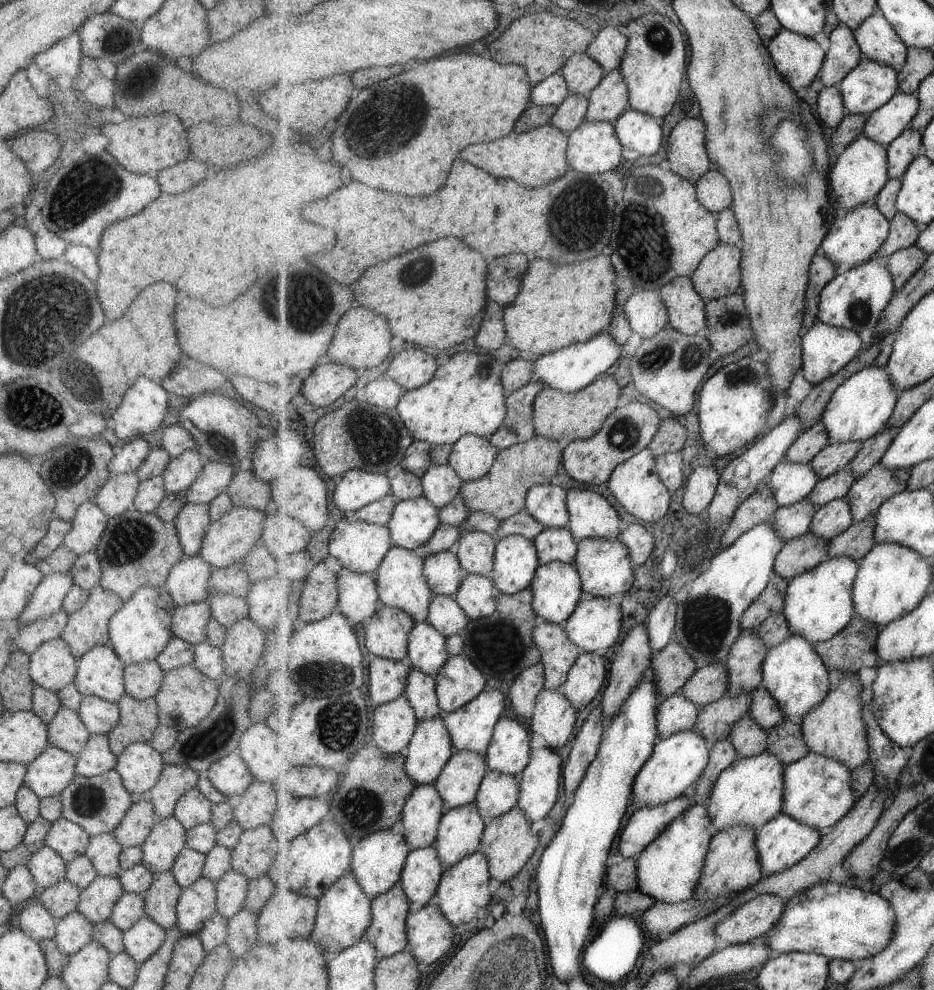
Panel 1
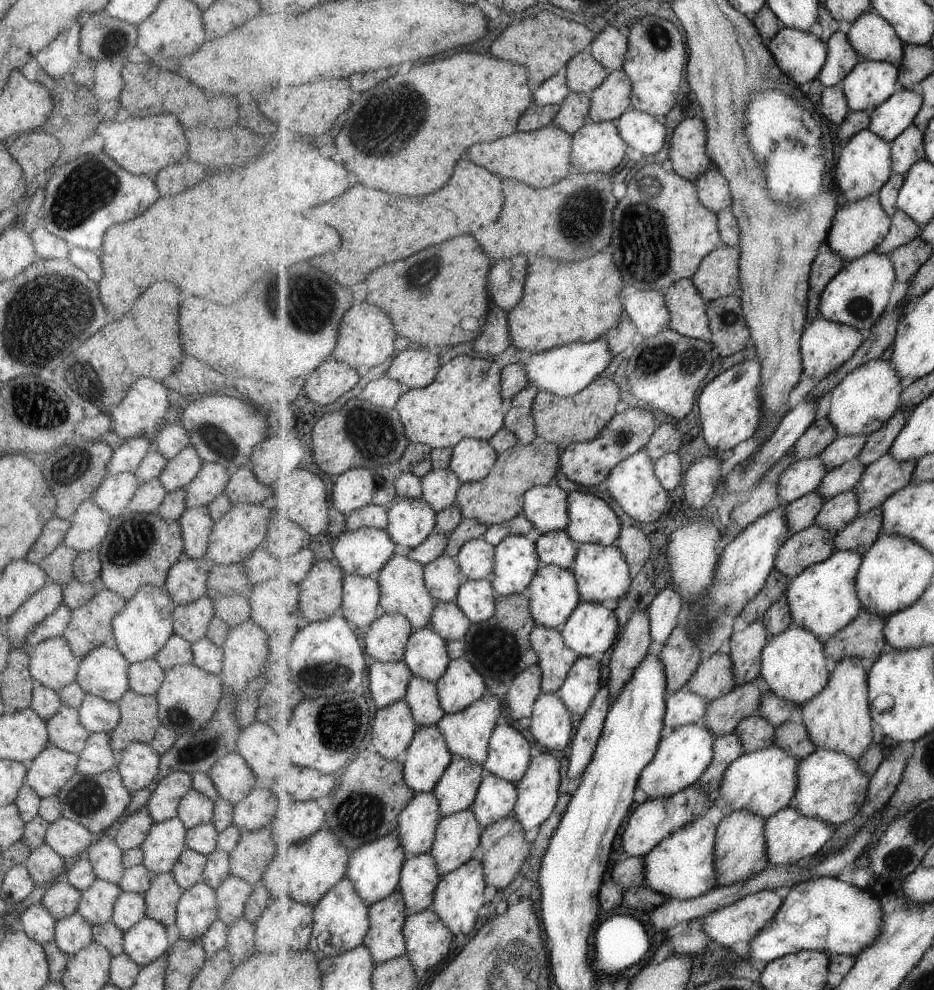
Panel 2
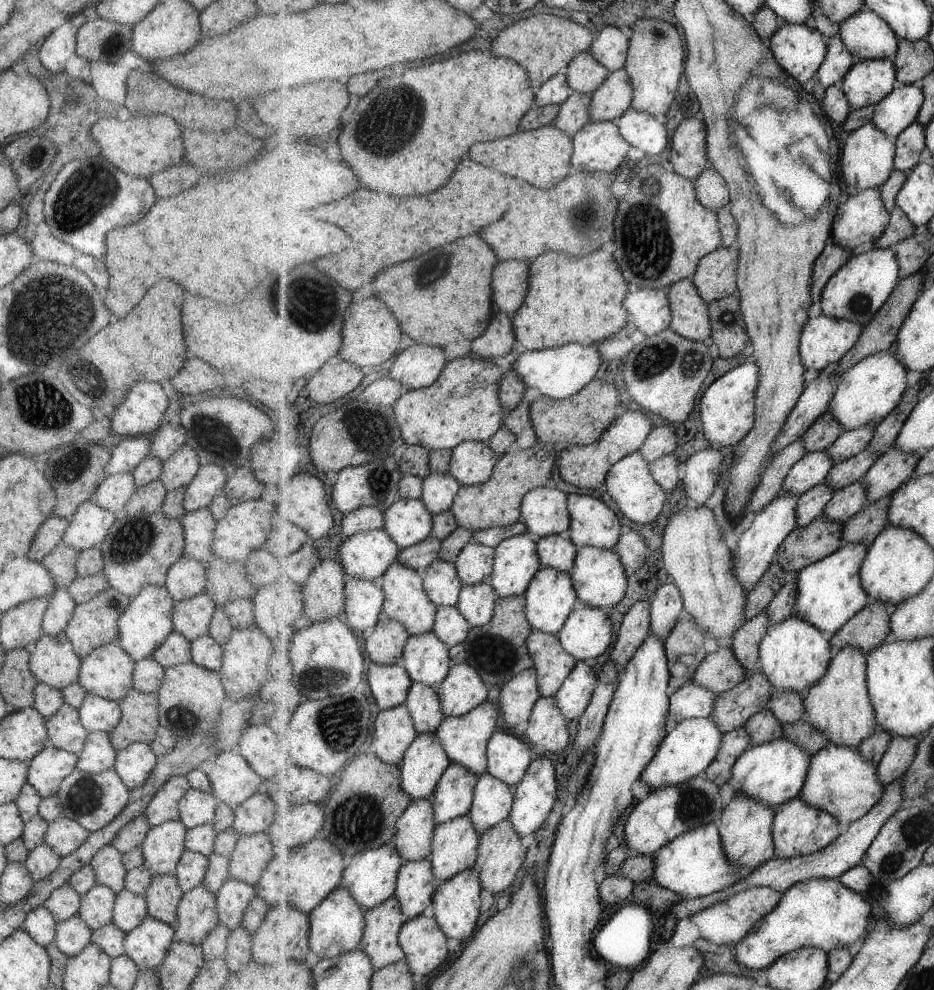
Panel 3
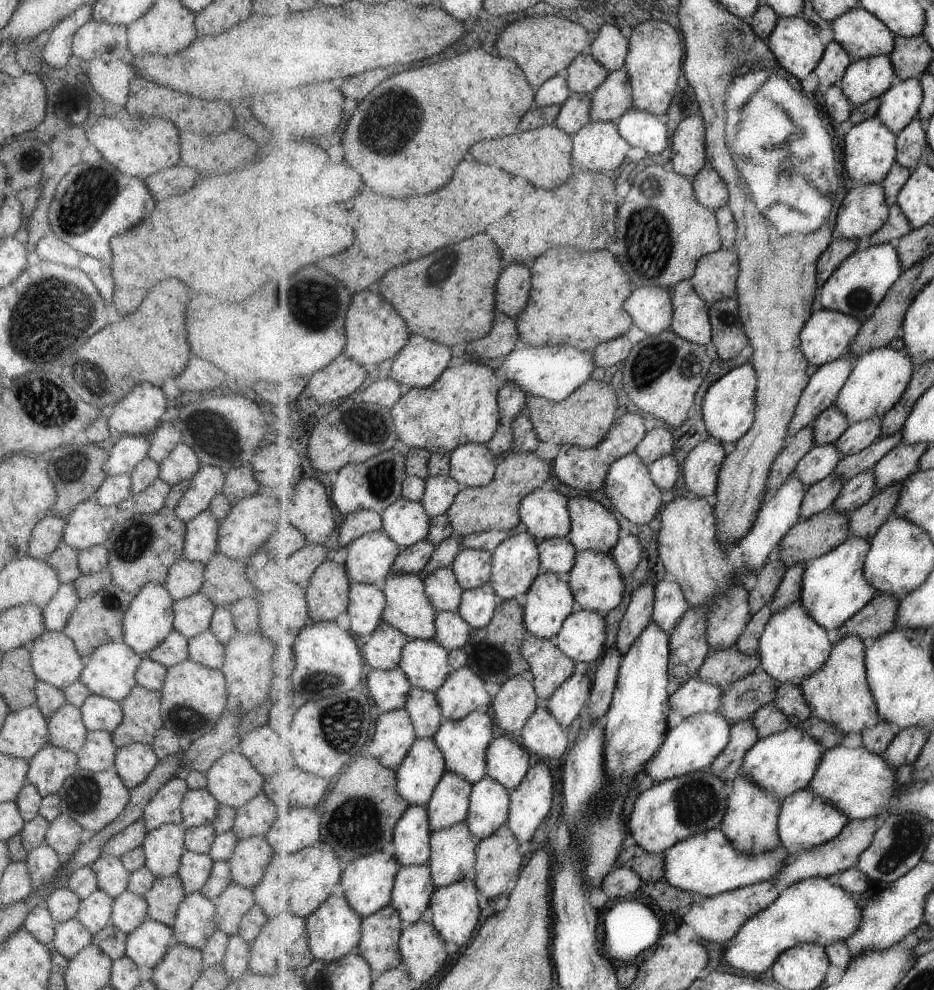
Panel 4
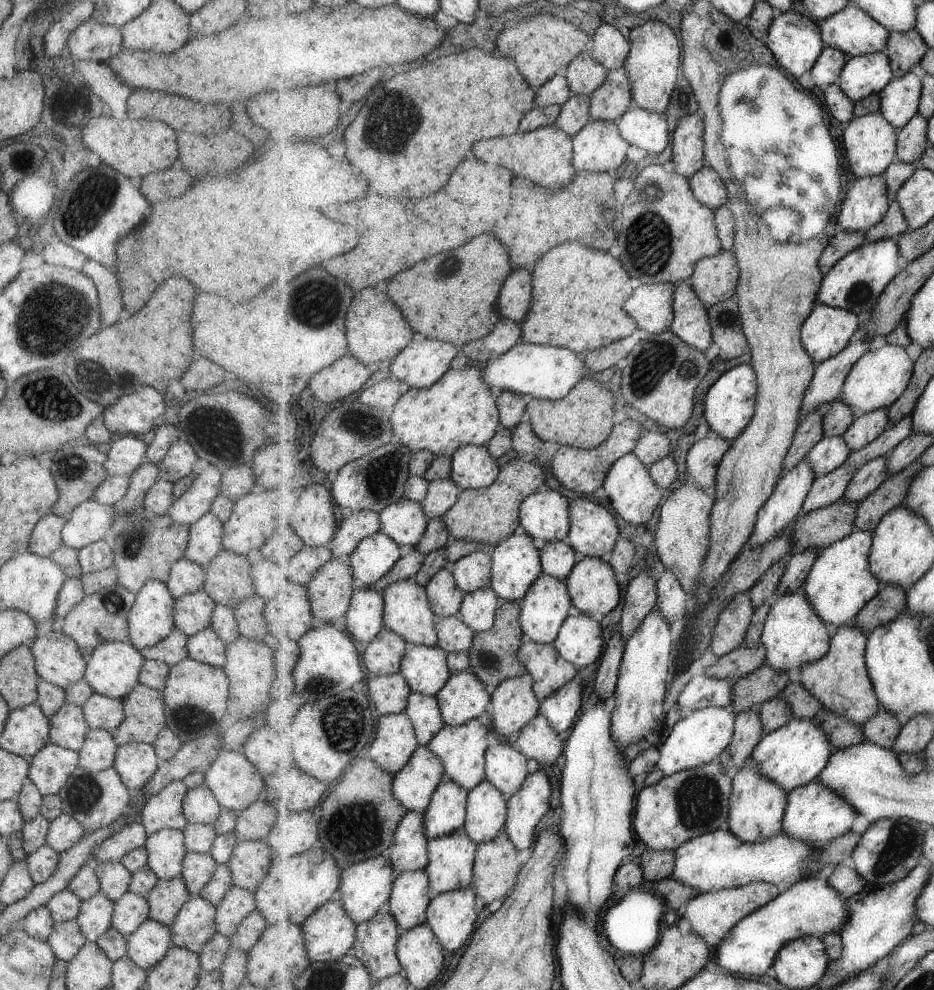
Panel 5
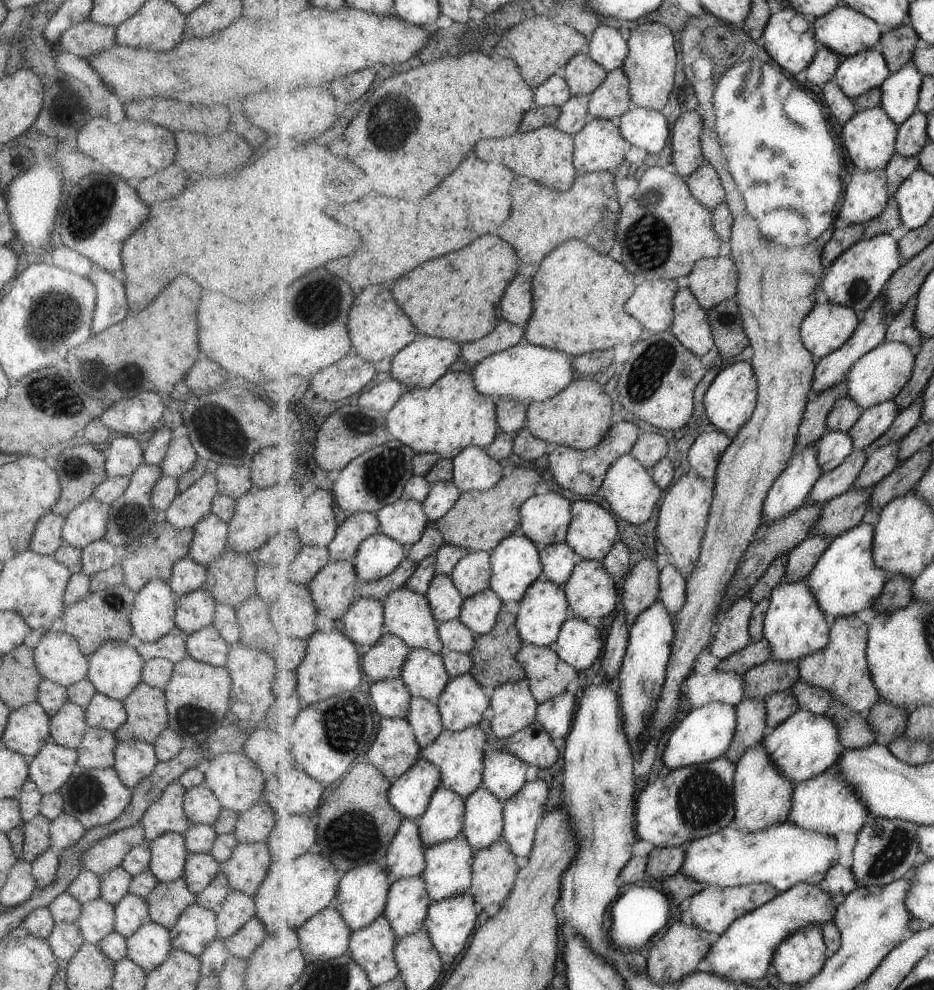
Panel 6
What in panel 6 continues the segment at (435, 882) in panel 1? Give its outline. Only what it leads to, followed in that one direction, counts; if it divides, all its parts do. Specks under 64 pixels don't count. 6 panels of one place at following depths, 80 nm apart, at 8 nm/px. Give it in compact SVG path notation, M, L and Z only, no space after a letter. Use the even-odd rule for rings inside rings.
M423 875L402 878L391 885L384 915L400 939L425 929L428 908L432 903Z

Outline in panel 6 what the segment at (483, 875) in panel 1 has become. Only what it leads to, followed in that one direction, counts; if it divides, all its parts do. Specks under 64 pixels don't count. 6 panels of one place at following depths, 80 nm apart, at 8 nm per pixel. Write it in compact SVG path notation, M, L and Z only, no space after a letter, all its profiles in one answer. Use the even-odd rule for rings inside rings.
M470 892L434 901L428 908L426 931L443 956L459 956L469 947L469 938L477 928L476 900Z

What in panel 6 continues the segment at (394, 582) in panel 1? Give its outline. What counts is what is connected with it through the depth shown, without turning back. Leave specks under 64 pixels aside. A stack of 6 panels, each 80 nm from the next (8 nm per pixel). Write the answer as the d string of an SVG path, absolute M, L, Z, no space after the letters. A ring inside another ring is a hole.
M408 587L399 588L392 591L385 600L384 621L388 633L392 633L407 642L411 648L430 649L435 653L445 653L443 642L438 634L439 622L435 619L427 596L414 592Z

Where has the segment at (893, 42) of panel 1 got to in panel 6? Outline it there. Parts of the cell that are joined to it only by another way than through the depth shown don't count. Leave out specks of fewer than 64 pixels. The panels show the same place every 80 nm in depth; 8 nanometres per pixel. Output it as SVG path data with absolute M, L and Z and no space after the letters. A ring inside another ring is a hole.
M843 3L836 9L833 9L828 15L818 19L811 19L811 21L813 22L819 44L846 57L858 55L869 49L879 48L883 33L885 32L883 26L876 20Z

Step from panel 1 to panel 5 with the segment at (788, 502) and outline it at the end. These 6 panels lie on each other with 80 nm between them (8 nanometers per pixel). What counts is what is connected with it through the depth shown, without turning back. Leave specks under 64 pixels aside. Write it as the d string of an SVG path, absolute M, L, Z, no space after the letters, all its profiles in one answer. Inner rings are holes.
M825 437L806 456L817 477L827 476L842 467L853 451L843 437Z

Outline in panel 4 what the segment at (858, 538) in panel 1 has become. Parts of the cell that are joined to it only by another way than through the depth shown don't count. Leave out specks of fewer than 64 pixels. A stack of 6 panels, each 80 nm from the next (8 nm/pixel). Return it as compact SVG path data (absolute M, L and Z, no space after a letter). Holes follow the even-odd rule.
M902 483L891 485L876 495L861 508L858 508L850 519L850 537L872 541L879 529L894 513L902 493Z

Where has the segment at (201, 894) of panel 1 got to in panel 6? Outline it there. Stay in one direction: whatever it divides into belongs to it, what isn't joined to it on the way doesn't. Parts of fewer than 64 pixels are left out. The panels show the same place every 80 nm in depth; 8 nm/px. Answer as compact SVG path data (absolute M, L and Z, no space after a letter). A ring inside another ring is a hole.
M195 903L187 906L168 934L173 950L198 957L203 948L217 938L214 910L199 908Z

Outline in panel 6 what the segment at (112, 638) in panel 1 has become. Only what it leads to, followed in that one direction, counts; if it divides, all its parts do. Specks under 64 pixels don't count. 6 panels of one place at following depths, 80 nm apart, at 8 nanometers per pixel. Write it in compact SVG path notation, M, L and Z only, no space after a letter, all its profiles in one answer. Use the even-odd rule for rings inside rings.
M151 579L136 593L130 606L128 621L132 641L152 643L173 627L175 596L166 581Z

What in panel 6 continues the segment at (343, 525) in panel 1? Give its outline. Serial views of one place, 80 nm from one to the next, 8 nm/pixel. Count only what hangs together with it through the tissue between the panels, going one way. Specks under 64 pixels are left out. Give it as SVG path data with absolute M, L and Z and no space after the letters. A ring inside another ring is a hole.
M380 532L360 545L352 561L356 566L358 580L369 583L386 578L408 558L405 548L397 540Z

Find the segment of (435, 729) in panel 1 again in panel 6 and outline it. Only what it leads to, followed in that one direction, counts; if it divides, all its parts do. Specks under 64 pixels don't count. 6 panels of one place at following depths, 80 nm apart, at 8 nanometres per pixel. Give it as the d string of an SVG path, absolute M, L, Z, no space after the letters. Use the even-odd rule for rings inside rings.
M421 756L404 775L393 780L390 801L404 818L419 820L426 814L431 797L441 786L442 770L439 765Z

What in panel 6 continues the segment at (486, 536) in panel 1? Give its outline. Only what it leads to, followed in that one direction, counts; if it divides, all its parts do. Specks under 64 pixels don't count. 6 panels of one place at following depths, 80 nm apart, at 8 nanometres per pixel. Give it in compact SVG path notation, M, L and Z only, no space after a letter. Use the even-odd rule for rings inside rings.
M471 552L455 566L450 576L454 578L454 584L465 598L487 591L492 578L491 552Z

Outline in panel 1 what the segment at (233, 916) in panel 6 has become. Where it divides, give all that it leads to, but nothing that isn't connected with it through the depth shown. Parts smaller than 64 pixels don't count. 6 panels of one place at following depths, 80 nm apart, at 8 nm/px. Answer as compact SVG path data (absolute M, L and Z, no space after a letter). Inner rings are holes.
M231 868L214 882L216 912L226 920L239 909L244 908L248 882L246 876L240 875Z

